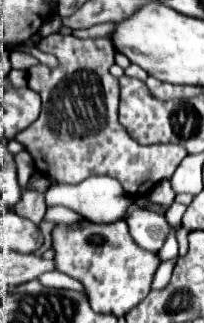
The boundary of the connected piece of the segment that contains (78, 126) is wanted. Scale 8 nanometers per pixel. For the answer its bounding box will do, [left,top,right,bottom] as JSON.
[16,33,188,197]

